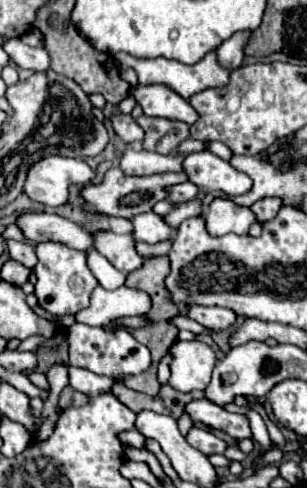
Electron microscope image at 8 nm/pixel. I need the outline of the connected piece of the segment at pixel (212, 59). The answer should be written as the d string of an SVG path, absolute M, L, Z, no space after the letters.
M211 50L207 52L197 64L183 64L183 62L177 62L177 60L167 60L167 58L155 58L155 60L143 60L143 58L133 58L131 54L125 54L125 52L119 52L113 56L115 62L119 64L119 68L133 68L139 76L139 84L141 86L149 86L149 84L163 84L167 88L171 88L173 92L177 92L181 98L189 100L193 94L201 92L201 90L207 90L207 88L221 88L229 82L229 74L231 70L223 68L219 62L217 62L217 52Z

